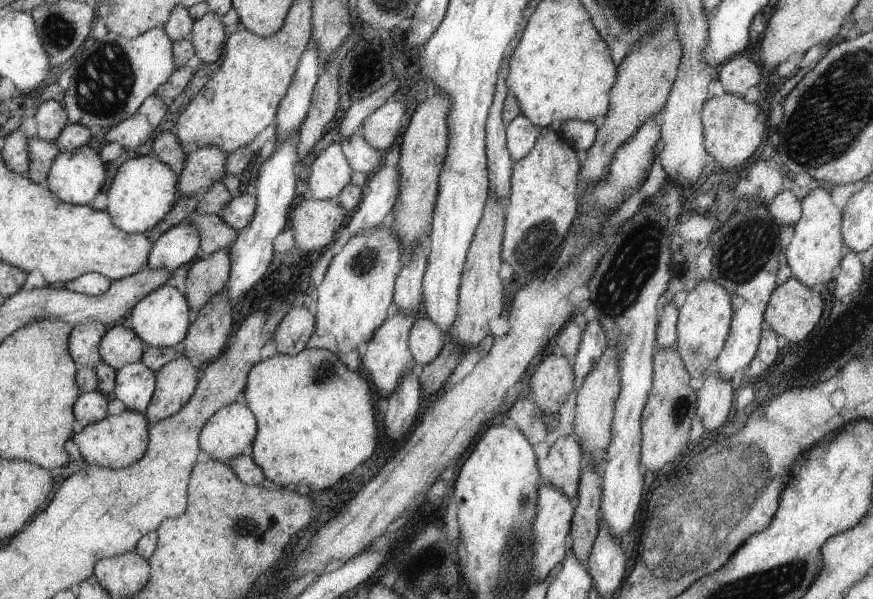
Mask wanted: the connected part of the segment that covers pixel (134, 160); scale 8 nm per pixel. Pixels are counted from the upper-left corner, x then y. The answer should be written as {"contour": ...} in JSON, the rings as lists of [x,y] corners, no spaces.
{"contour":[[[156,155],[132,157],[117,170],[106,191],[109,198],[106,211],[122,230],[128,233],[149,234],[162,219],[165,220],[181,196],[179,182],[180,176]]]}

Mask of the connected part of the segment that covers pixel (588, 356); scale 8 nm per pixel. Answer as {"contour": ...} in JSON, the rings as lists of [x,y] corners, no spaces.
{"contour":[[[598,321],[589,322],[580,341],[579,351],[572,362],[578,388],[585,376],[598,364],[603,352],[609,348],[609,340]]]}

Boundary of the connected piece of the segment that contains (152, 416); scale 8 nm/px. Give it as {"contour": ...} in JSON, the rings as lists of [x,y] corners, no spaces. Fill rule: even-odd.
{"contour":[[[178,357],[176,360],[167,362],[156,372],[156,389],[151,406],[146,409],[148,420],[152,424],[165,418],[174,416],[184,408],[196,390],[196,368],[186,357]]]}

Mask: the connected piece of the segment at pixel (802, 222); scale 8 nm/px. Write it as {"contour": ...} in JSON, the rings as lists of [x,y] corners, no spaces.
{"contour":[[[817,185],[801,201],[801,217],[794,226],[794,236],[786,248],[787,263],[792,269],[794,278],[805,285],[823,285],[824,282],[832,282],[838,273],[842,258],[842,246],[844,241],[840,234],[840,220],[843,220],[842,212],[834,204],[828,185]]]}

